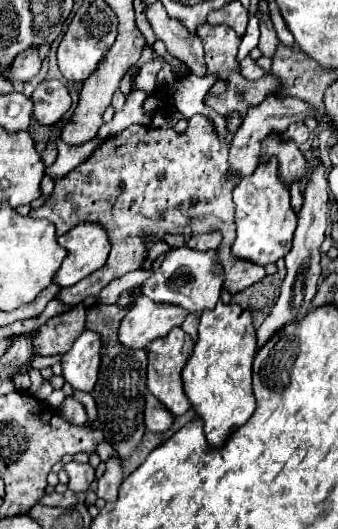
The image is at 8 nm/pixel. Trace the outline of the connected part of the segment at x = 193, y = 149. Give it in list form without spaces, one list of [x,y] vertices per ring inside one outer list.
[[[193,115],[185,133],[131,125],[119,135],[105,139],[87,161],[55,181],[53,195],[43,207],[29,213],[33,219],[51,221],[57,227],[57,235],[65,235],[83,221],[97,221],[109,233],[111,253],[107,263],[81,283],[63,287],[57,297],[71,307],[83,303],[89,295],[97,297],[113,279],[141,267],[147,255],[147,235],[163,239],[165,233],[191,237],[205,231],[221,231],[223,241],[217,253],[225,269],[223,287],[239,293],[261,281],[267,275],[261,265],[237,261],[231,253],[235,241],[231,191],[237,181],[237,177],[229,177],[229,145],[221,143],[213,121],[203,115]]]

